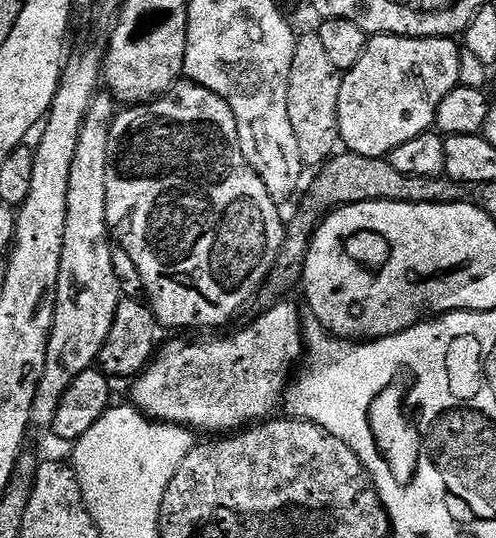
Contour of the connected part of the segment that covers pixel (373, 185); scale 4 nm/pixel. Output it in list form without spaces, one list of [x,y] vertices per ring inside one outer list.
[[[334,153],[317,168],[318,176],[306,191],[302,208],[294,215],[294,220],[286,227],[286,240],[278,255],[278,268],[266,279],[262,292],[258,295],[259,308],[273,307],[283,298],[289,287],[297,288],[302,277],[302,266],[306,264],[306,249],[315,227],[327,213],[340,208],[351,207],[354,203],[456,203],[463,198],[463,188],[445,177],[412,177],[396,173],[385,159],[373,159],[363,155]]]

